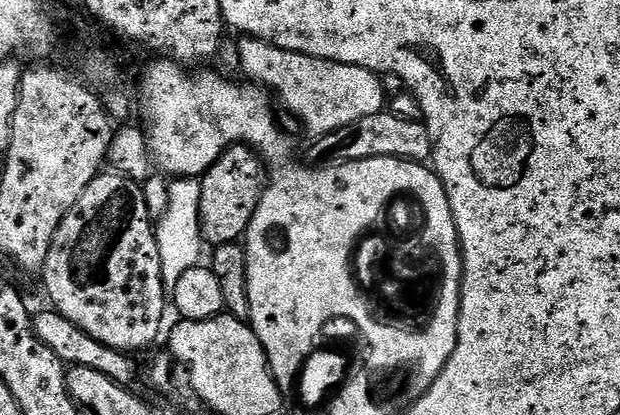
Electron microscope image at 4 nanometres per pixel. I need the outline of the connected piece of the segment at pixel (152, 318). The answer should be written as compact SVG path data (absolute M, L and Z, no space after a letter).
M102 173L83 189L83 197L71 205L67 217L63 217L59 229L55 229L44 275L52 310L79 325L79 329L95 337L95 341L116 351L134 353L151 346L160 337L165 307L167 311L167 288L161 276L157 233L145 204L144 190L127 177Z

